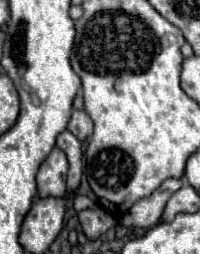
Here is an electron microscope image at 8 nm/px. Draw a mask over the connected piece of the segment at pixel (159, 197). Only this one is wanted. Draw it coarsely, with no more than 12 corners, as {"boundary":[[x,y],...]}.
{"boundary":[[167,179],[137,201],[121,219],[123,227],[149,229],[161,219],[167,199],[183,179]]}

